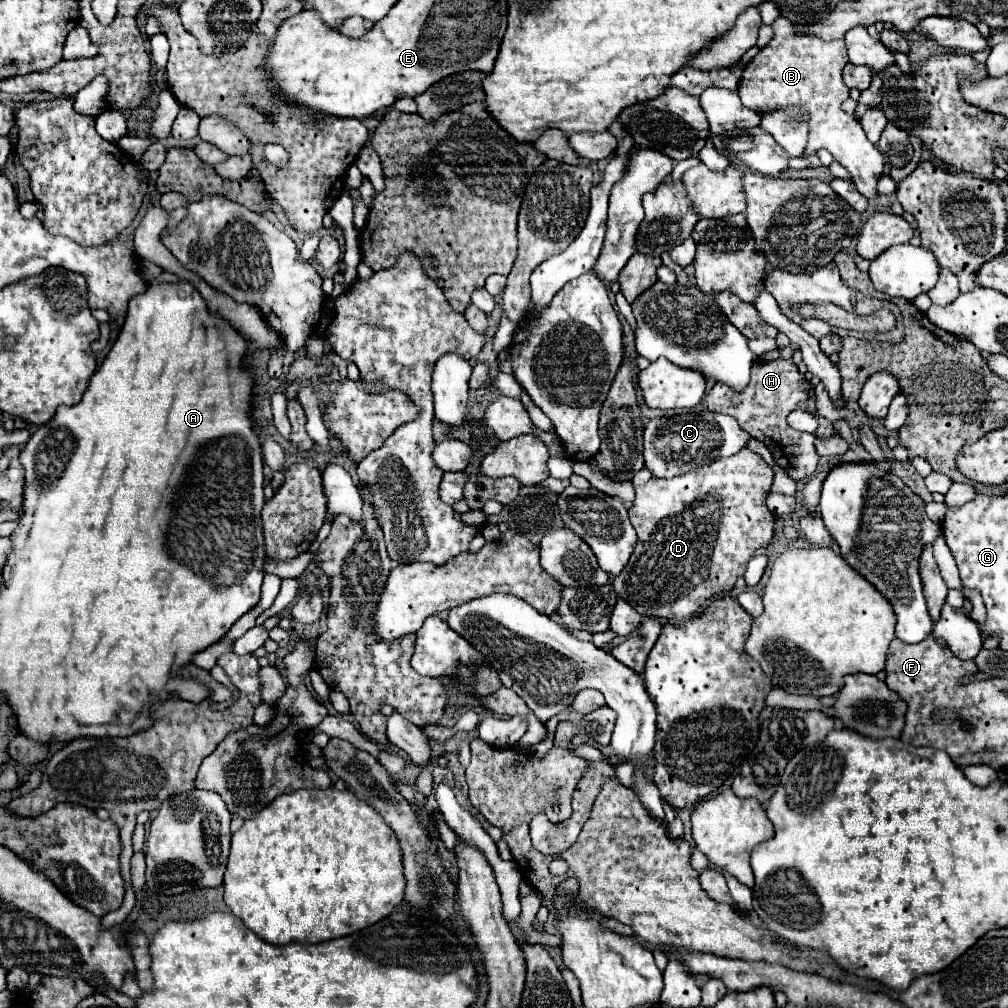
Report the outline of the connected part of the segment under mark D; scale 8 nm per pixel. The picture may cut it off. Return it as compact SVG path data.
M745 447L727 459L701 465L673 479L651 477L645 485L635 487L637 497L629 509L629 517L639 535L639 541L621 575L613 579L613 587L619 597L641 615L681 621L689 619L713 595L731 591L735 581L745 575L749 557L753 557L757 549L767 547L773 539L775 517L765 505L765 497L769 495L771 485L771 465L767 465L761 455Z

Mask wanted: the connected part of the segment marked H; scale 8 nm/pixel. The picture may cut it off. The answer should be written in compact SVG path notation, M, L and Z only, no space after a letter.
M757 359L751 369L751 381L745 387L745 391L733 393L729 385L715 385L711 393L705 395L703 401L709 411L735 417L741 429L745 429L751 437L765 443L765 447L773 453L775 463L781 469L785 469L785 473L793 481L811 477L815 473L819 463L819 455L813 445L815 435L795 431L785 421L793 409L805 409L815 413L815 389L791 359L777 359L777 361Z

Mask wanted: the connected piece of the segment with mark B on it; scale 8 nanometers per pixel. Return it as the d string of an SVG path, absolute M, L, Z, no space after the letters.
M783 17L773 23L773 31L775 37L769 41L769 45L761 49L743 69L743 77L739 81L739 97L743 105L763 113L791 105L805 107L811 115L811 131L805 155L827 149L837 163L847 167L863 197L877 197L877 181L885 169L883 153L867 141L859 121L841 109L841 103L849 97L849 87L841 79L841 71L847 65L845 41L823 41L819 37L799 35L795 33L793 23L785 21Z

